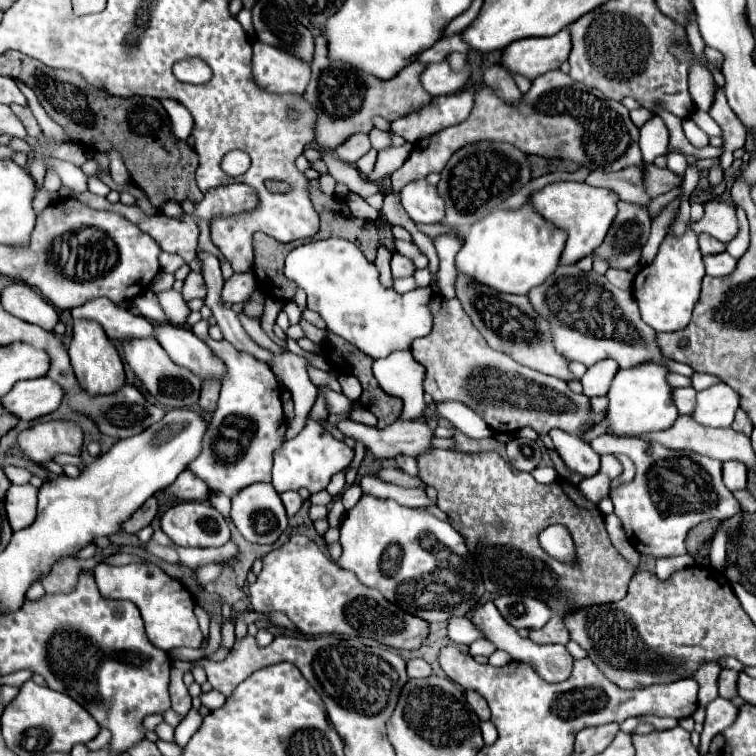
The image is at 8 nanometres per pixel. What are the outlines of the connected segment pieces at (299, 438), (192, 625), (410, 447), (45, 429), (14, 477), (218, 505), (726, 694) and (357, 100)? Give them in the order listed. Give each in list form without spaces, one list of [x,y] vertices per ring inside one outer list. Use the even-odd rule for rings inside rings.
[[[309,419],[296,437],[285,441],[277,449],[273,459],[275,461],[273,461],[273,481],[271,483],[277,489],[277,493],[285,493],[289,489],[297,491],[301,487],[305,487],[309,493],[317,493],[329,485],[335,473],[351,465],[353,451],[345,443],[333,439],[317,421]]]
[[[99,563],[93,569],[93,575],[97,587],[101,587],[101,595],[111,599],[129,599],[139,607],[145,621],[147,637],[155,647],[163,651],[171,651],[173,647],[193,647],[193,649],[201,647],[203,635],[199,631],[197,617],[193,613],[195,599],[181,581],[169,577],[165,571],[161,571],[157,565],[151,563],[147,565],[129,563],[129,565],[115,565],[115,567],[107,563]]]
[[[343,419],[337,423],[339,431],[347,437],[361,441],[377,459],[391,459],[397,455],[413,455],[425,453],[431,449],[433,431],[427,427],[425,421],[407,421],[407,423],[391,423],[385,429],[369,427],[357,423],[353,419]]]
[[[65,419],[35,423],[19,433],[19,447],[23,455],[35,463],[53,461],[53,457],[59,453],[81,455],[83,429]]]
[[[5,467],[5,473],[9,475],[13,485],[25,485],[33,477],[33,473],[29,469],[21,469],[21,467]]]
[[[213,491],[213,495],[211,495],[211,503],[213,503],[213,507],[215,507],[219,513],[223,513],[225,517],[229,517],[231,501],[229,501],[227,495],[223,495],[221,491]]]
[[[723,669],[719,675],[719,695],[723,699],[737,697],[737,677],[739,673],[733,669]]]
[[[323,35],[315,37],[315,55],[311,61],[311,81],[307,85],[305,99],[317,107],[317,145],[323,149],[335,149],[341,145],[349,135],[357,131],[369,133],[373,129],[373,115],[381,115],[389,121],[401,119],[419,107],[425,107],[433,101],[421,83],[419,73],[423,71],[421,63],[411,63],[403,67],[393,79],[377,79],[359,69],[343,69],[343,63],[331,61],[327,55],[327,39]]]

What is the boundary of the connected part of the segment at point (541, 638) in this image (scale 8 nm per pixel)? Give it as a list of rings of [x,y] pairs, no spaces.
[[[553,617],[545,627],[537,629],[537,631],[529,631],[529,639],[533,639],[535,643],[561,643],[565,645],[569,641],[569,631],[565,629],[565,623],[561,617]]]

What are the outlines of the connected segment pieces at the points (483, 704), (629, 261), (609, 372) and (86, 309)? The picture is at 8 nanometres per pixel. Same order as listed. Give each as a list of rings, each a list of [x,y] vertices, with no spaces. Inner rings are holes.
[[[465,691],[465,695],[467,695],[467,701],[471,703],[471,708],[477,715],[479,715],[479,719],[489,719],[491,717],[491,713],[489,713],[489,705],[487,705],[487,701],[477,693],[477,691]]]
[[[619,201],[619,213],[595,255],[605,259],[613,269],[631,269],[639,265],[641,247],[647,243],[651,219],[647,209]]]
[[[603,359],[601,363],[595,363],[593,367],[589,367],[587,373],[581,377],[583,393],[589,397],[605,395],[609,391],[609,385],[611,385],[617,369],[619,369],[619,365],[613,359]]]
[[[93,299],[81,307],[73,307],[71,319],[89,319],[99,323],[109,339],[155,337],[153,323],[149,319],[117,307],[109,299]]]

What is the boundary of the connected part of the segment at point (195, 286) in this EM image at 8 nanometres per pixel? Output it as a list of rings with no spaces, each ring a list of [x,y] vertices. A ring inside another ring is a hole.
[[[191,271],[189,277],[185,279],[185,285],[183,285],[183,297],[185,297],[185,301],[205,299],[205,293],[207,293],[207,289],[205,289],[203,277],[199,273]]]

